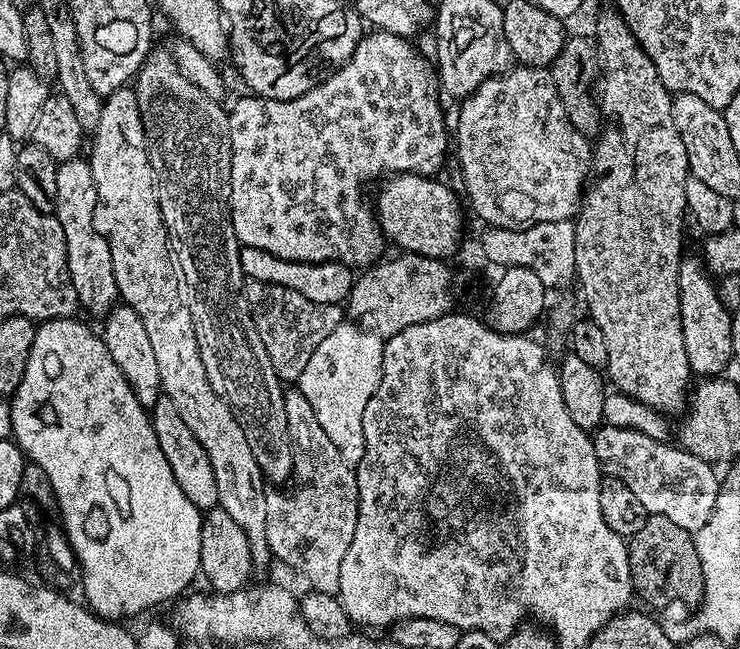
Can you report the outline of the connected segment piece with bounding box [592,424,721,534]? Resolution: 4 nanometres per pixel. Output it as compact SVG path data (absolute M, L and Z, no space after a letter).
M609 424L596 429L592 445L603 471L617 476L646 506L649 516L665 516L682 530L695 534L706 526L714 513L721 477L713 465L702 458L689 456L683 448L672 442L661 442L629 428L615 428Z

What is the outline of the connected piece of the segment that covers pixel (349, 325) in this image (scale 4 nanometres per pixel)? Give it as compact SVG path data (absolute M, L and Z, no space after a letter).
M345 322L319 344L318 350L314 350L298 381L298 390L306 394L306 402L310 402L318 423L322 430L326 430L326 438L338 446L338 454L353 466L360 463L366 450L366 442L362 438L362 414L366 411L366 402L370 402L374 390L378 390L383 353L384 340L381 337L355 322Z

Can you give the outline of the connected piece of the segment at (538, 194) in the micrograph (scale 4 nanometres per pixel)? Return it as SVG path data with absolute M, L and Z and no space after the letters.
M523 66L509 67L508 71L492 76L476 92L463 97L460 113L456 116L454 124L454 156L460 159L460 176L464 179L464 188L468 191L468 200L472 208L485 221L485 225L494 228L529 228L538 226L542 222L568 222L580 211L580 202L586 191L586 181L592 172L592 149L589 137L584 136L571 125L570 118L566 116L562 98L558 98L558 90L552 85L552 74L548 68L525 68Z

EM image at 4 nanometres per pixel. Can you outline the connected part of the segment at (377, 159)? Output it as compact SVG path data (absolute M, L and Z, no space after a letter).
M372 30L361 36L351 58L331 76L315 84L306 94L293 100L271 100L251 94L237 102L233 108L227 109L228 133L230 134L230 182L232 183L232 225L234 234L246 248L266 250L283 260L293 260L299 264L330 264L339 262L347 264L353 270L371 266L385 255L386 237L380 230L380 221L376 218L373 205L364 197L364 187L371 180L398 176L401 172L409 172L415 176L435 177L436 172L444 164L444 159L450 156L450 128L444 125L444 108L440 105L441 93L438 91L438 80L433 69L420 61L411 39L399 36L393 32Z

